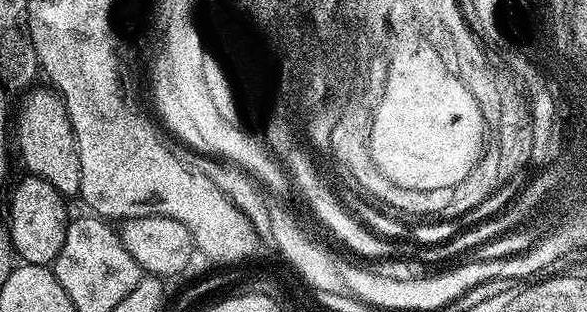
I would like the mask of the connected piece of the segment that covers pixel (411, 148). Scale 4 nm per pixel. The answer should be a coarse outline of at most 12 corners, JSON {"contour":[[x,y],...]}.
{"contour":[[399,49],[372,161],[402,189],[458,188],[482,109],[442,54]]}

